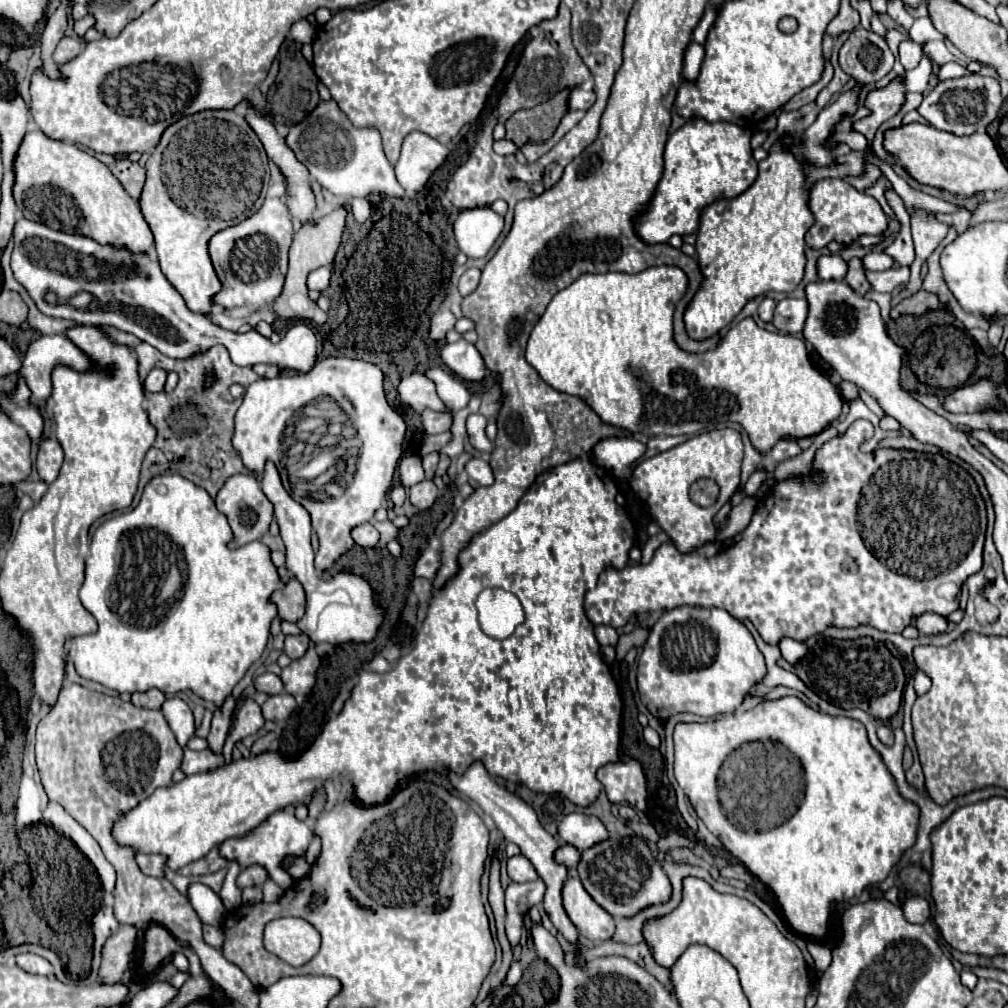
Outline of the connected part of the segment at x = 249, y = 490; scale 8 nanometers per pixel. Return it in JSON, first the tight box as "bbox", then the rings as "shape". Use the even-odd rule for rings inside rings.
{"bbox":[216,474,274,546],"shape":[[[234,474],[234,476],[230,476],[216,496],[216,506],[228,518],[228,524],[234,532],[232,546],[242,546],[242,544],[260,540],[268,532],[270,522],[274,520],[274,506],[266,498],[266,494],[262,492],[254,474]]]}

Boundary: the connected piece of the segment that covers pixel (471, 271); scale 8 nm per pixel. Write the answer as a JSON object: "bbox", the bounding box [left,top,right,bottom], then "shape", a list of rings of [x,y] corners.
{"bbox":[458,268,480,294],"shape":[[[468,268],[468,270],[462,274],[460,282],[458,282],[458,290],[460,290],[462,294],[474,292],[474,288],[478,286],[478,278],[480,278],[480,270],[478,270],[478,268]]]}

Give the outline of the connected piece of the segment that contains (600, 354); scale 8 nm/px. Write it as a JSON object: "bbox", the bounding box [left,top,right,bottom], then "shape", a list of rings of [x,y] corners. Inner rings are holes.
{"bbox":[526,266,842,452],"shape":[[[654,266],[640,274],[582,274],[570,286],[560,290],[546,306],[546,312],[530,334],[526,360],[554,390],[584,398],[604,422],[632,434],[696,434],[704,430],[702,420],[708,422],[714,416],[718,422],[730,420],[740,424],[750,436],[752,446],[766,452],[780,438],[814,436],[840,418],[842,396],[838,388],[832,388],[830,380],[810,364],[806,346],[796,336],[768,332],[756,326],[752,318],[744,318],[738,326],[728,330],[716,350],[704,354],[688,354],[680,350],[672,338],[672,314],[686,288],[688,278],[676,266]],[[700,392],[706,396],[700,398]],[[674,402],[684,408],[684,412],[678,408],[672,410],[670,404]],[[660,408],[664,412],[668,408],[670,416],[660,416]]]}

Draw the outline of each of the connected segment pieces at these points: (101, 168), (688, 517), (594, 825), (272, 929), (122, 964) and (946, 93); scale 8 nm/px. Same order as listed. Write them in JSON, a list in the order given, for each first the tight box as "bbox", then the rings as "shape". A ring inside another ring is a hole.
[{"bbox":[14,130,154,252],"shape":[[[42,130],[28,132],[18,150],[14,172],[14,200],[24,218],[68,234],[90,236],[100,244],[126,246],[132,252],[150,250],[154,238],[138,202],[126,194],[106,164],[78,146],[50,140]]]},{"bbox":[632,428,742,552],"shape":[[[722,428],[704,432],[678,444],[654,458],[644,460],[634,468],[632,488],[638,498],[648,506],[652,518],[670,536],[680,552],[692,552],[694,548],[712,542],[716,536],[714,516],[730,500],[734,490],[740,486],[740,466],[742,466],[742,436],[734,428]],[[698,478],[712,478],[720,486],[720,498],[714,506],[702,508],[694,504],[688,496],[692,482]]]},{"bbox":[558,812,608,852],"shape":[[[572,812],[572,814],[564,816],[564,820],[558,824],[558,836],[564,844],[570,844],[582,852],[582,850],[606,840],[608,830],[596,816]]]},{"bbox":[264,918,320,967],"shape":[[[278,918],[266,924],[264,946],[294,967],[300,967],[320,948],[320,934],[302,918]]]},{"bbox":[98,926,140,984],"shape":[[[120,926],[102,946],[102,964],[98,972],[98,982],[116,984],[134,982],[132,966],[138,962],[138,938],[140,930],[136,926]]]},{"bbox":[918,74,1004,136],"shape":[[[972,74],[940,82],[928,96],[924,96],[922,104],[918,106],[918,112],[938,130],[952,132],[956,136],[968,136],[974,134],[978,128],[986,128],[998,116],[1002,102],[1004,98],[1000,94],[1000,84],[994,78]]]}]

